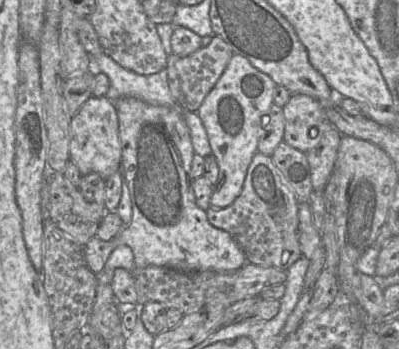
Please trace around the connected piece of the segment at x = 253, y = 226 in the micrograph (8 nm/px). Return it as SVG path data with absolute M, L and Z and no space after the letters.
M257 151L248 166L239 196L229 206L209 208L206 214L213 227L233 237L244 252L247 263L287 271L302 256L297 232L298 203L271 156Z

